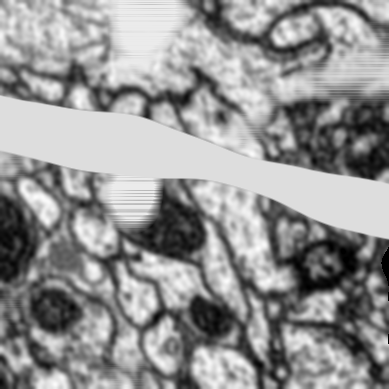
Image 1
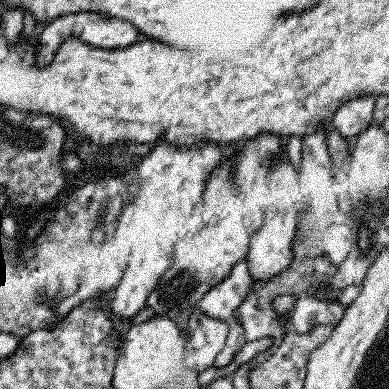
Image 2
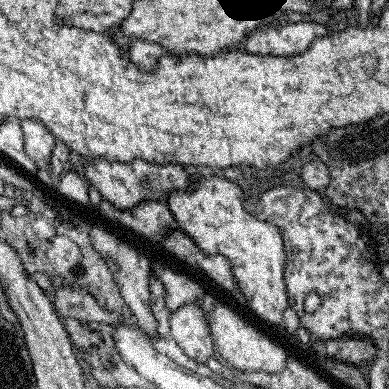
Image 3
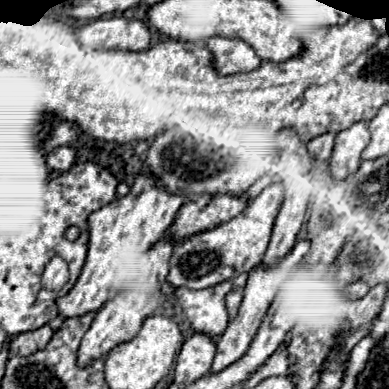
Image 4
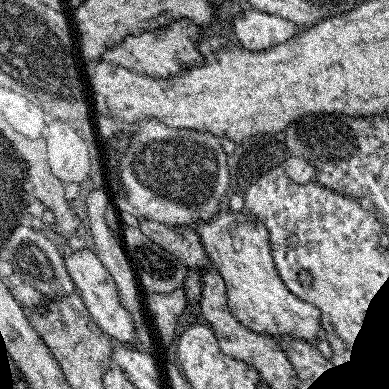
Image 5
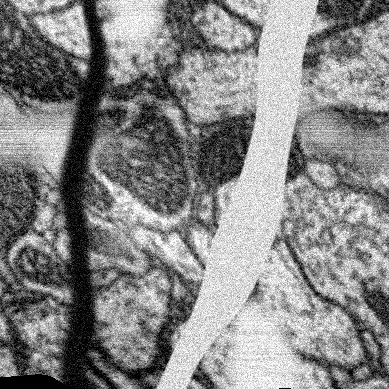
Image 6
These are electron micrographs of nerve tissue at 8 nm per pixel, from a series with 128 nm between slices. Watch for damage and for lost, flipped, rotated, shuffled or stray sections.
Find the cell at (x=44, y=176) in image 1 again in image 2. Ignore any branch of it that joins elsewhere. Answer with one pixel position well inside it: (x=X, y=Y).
(x=336, y=145)

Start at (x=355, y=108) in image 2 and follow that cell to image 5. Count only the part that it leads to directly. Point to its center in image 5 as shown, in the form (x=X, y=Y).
(x=69, y=158)

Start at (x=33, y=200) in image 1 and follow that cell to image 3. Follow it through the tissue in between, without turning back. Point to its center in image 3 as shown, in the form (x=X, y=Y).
(x=8, y=143)

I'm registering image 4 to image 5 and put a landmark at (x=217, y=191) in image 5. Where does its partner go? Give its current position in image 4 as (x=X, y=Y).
(x=150, y=183)

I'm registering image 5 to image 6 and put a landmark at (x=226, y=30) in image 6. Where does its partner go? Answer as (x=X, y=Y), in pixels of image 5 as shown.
(x=257, y=35)

